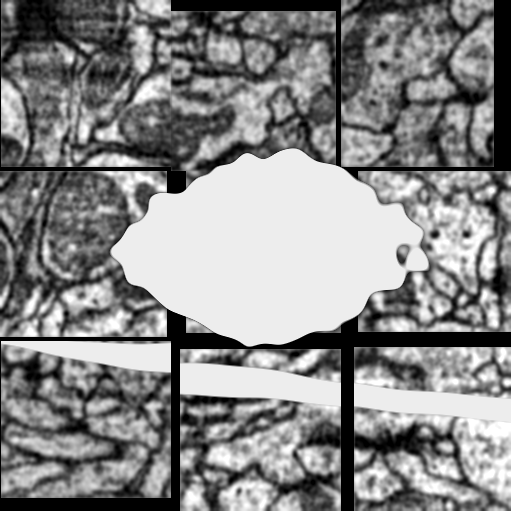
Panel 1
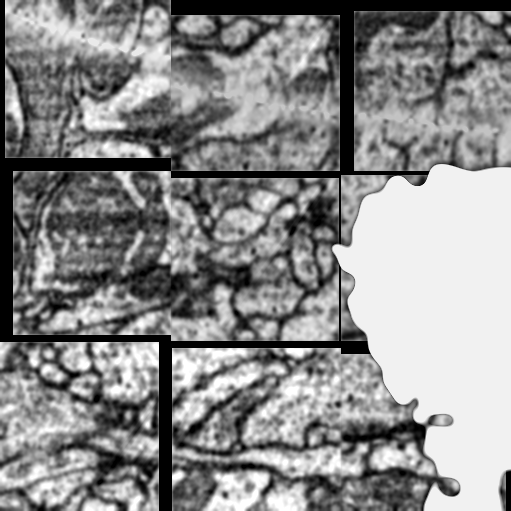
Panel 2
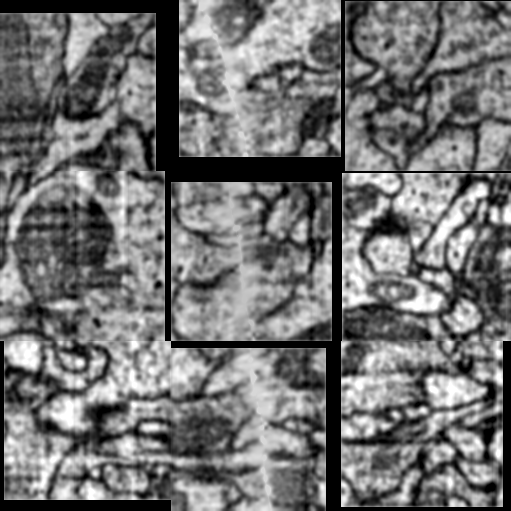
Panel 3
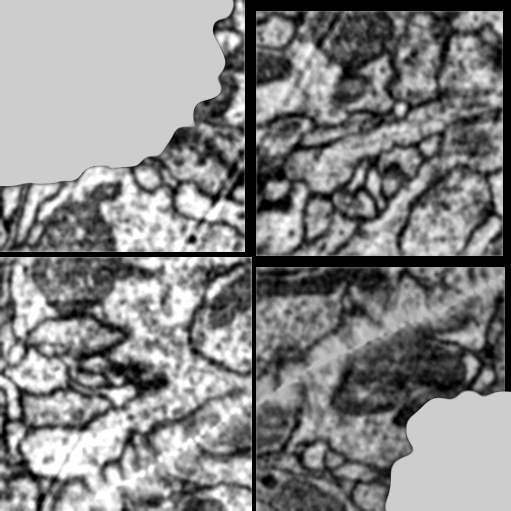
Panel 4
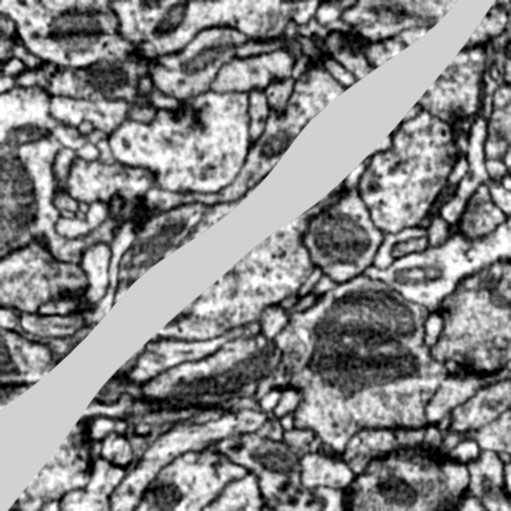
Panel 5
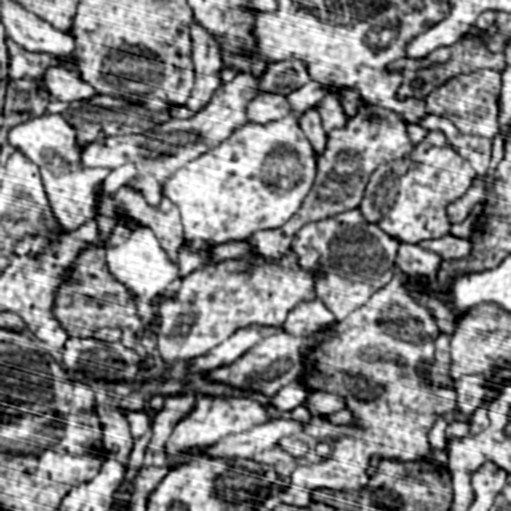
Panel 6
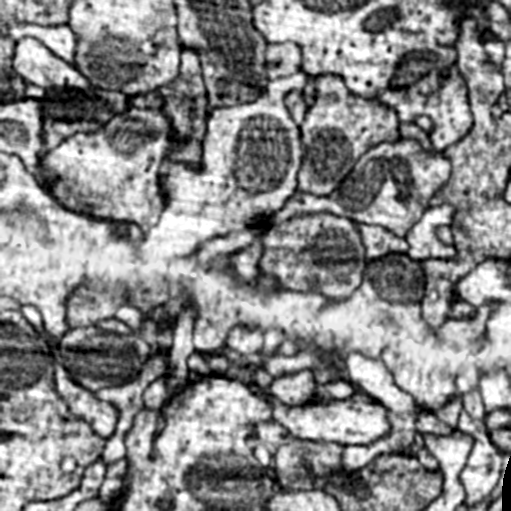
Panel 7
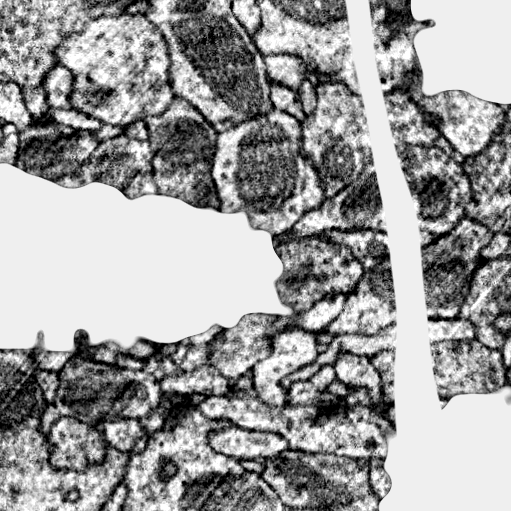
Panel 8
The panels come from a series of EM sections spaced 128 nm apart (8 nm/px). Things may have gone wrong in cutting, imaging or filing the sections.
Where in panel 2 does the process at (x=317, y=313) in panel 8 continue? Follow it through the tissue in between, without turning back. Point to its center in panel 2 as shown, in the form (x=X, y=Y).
(x=193, y=409)

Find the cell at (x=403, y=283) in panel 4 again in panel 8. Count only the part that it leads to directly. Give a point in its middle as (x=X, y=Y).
(x=298, y=274)

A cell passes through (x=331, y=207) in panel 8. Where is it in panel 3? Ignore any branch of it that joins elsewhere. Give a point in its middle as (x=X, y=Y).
(x=430, y=181)

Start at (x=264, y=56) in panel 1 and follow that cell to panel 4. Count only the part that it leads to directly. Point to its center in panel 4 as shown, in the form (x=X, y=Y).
(x=277, y=32)

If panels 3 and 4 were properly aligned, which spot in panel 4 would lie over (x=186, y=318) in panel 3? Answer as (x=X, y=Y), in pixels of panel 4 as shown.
(x=212, y=323)

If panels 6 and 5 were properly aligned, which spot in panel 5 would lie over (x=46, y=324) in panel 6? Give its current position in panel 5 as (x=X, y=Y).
(x=7, y=296)

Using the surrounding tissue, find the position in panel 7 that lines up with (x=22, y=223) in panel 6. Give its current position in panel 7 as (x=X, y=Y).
(x=1, y=212)

